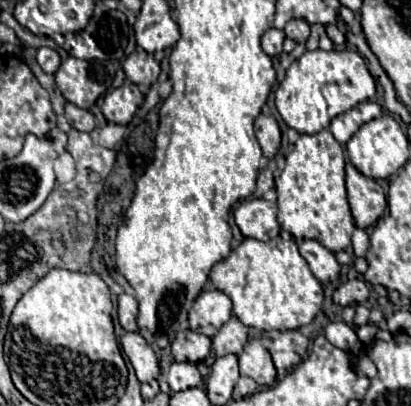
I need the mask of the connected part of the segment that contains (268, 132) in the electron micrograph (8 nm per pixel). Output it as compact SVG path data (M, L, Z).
M260 115L254 123L254 129L264 157L272 159L280 147L280 129L276 119L272 115Z

